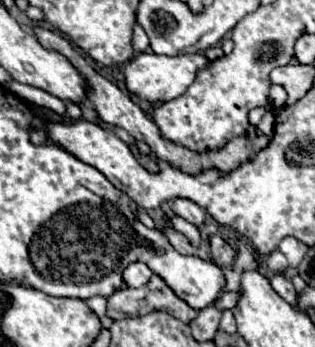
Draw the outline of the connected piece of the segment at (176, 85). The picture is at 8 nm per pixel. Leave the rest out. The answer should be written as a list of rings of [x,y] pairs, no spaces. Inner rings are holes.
[[[141,52],[131,58],[131,62],[125,66],[125,88],[133,94],[137,94],[143,100],[149,102],[167,102],[173,98],[179,98],[187,92],[191,82],[195,80],[197,70],[207,64],[207,56],[197,54],[179,54],[179,56],[159,56],[153,52]]]

